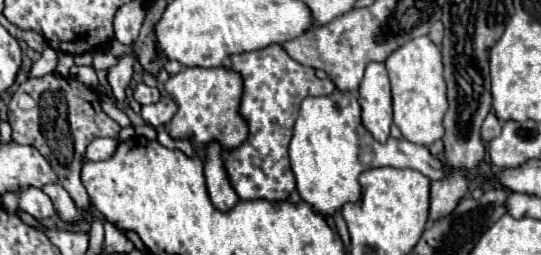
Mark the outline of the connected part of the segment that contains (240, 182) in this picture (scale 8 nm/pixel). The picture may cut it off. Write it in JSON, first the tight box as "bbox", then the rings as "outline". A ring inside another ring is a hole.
{"bbox":[223,44,335,200],"outline":[[[281,44],[231,56],[231,70],[239,72],[243,78],[239,112],[249,126],[249,136],[239,148],[223,154],[227,178],[241,200],[287,200],[295,190],[295,176],[289,166],[287,146],[299,106],[307,96],[333,94],[335,84],[329,78],[319,80],[313,68],[295,62]]]}

